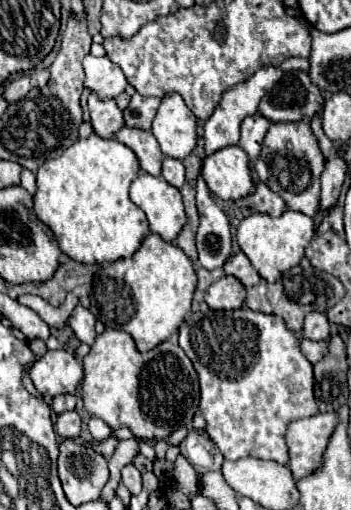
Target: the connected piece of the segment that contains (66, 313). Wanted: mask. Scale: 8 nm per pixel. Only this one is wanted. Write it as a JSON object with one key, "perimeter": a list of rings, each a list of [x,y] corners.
{"perimeter":[[[70,293],[60,307],[50,305],[48,301],[44,301],[38,295],[22,295],[18,299],[18,303],[30,307],[32,311],[36,311],[40,315],[40,319],[44,319],[48,323],[50,329],[62,329],[66,325],[66,321],[68,321],[72,309],[78,305],[78,297],[74,293]]]}

